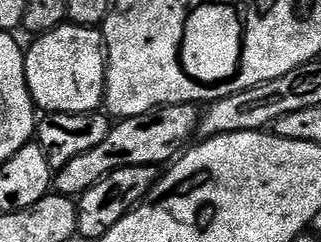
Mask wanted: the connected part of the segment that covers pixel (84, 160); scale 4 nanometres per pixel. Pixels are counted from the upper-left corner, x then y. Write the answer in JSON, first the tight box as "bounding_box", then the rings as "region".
{"bounding_box":[54,104,200,198],"region":[[[166,104],[145,114],[120,119],[105,142],[93,146],[93,150],[85,150],[85,154],[73,158],[69,166],[54,173],[54,191],[60,196],[78,198],[113,170],[121,170],[125,166],[163,166],[174,161],[188,147],[187,139],[196,135],[200,115],[200,109],[194,104]]]}

